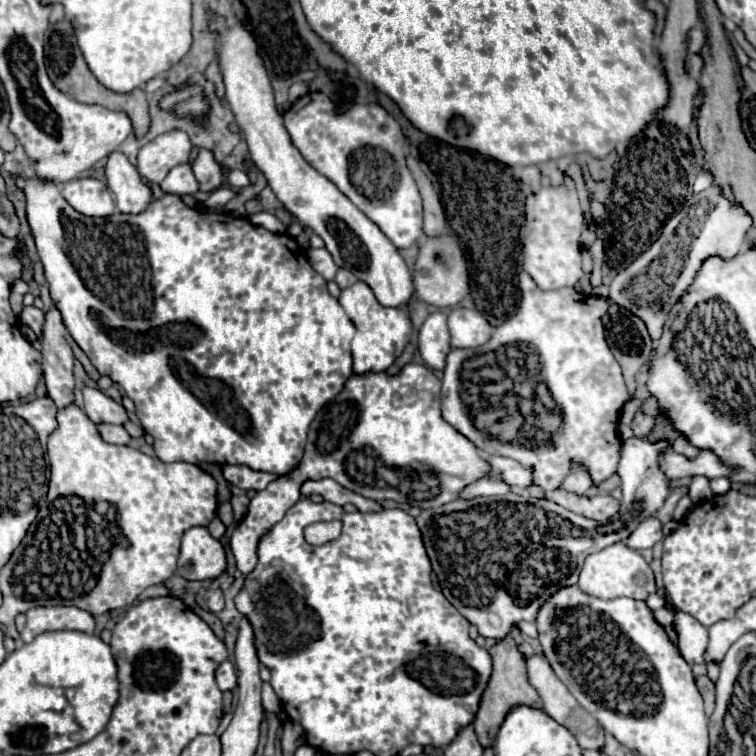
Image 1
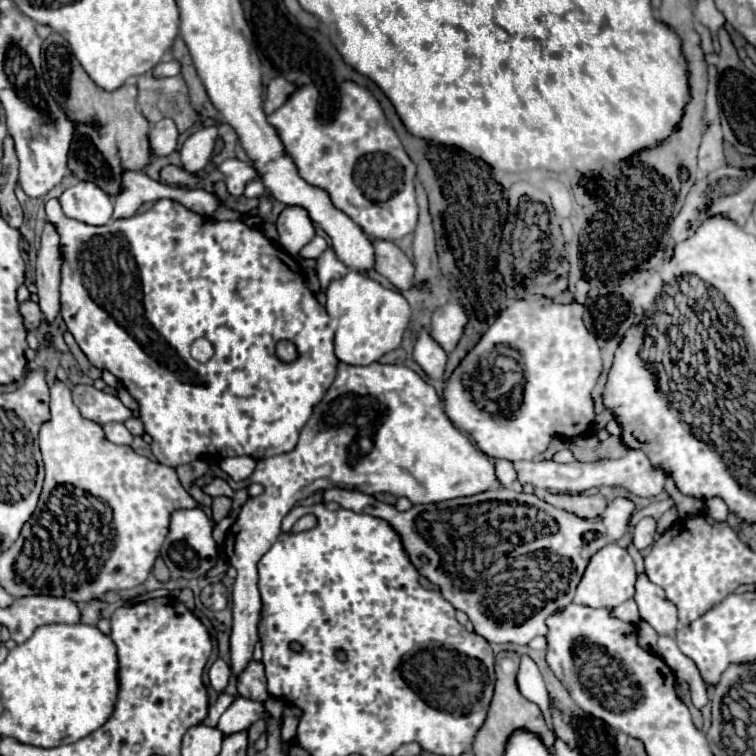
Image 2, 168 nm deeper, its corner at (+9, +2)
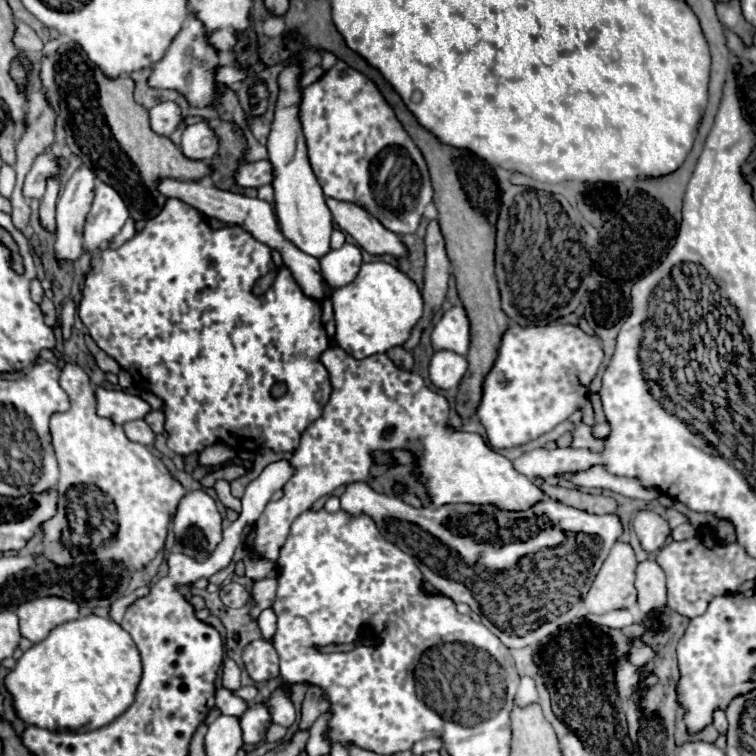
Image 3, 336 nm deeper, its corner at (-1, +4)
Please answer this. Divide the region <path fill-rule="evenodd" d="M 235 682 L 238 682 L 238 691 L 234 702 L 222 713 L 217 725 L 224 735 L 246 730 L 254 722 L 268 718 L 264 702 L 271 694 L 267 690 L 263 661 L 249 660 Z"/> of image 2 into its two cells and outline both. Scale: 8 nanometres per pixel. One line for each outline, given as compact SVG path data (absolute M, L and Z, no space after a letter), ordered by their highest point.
M249 660L248 665L239 672L235 682L238 682L236 695L249 700L265 702L271 694L267 690L267 679L263 661Z
M236 695L234 702L222 713L218 722L218 729L224 735L246 730L258 720L266 720L268 712L264 702L257 702Z

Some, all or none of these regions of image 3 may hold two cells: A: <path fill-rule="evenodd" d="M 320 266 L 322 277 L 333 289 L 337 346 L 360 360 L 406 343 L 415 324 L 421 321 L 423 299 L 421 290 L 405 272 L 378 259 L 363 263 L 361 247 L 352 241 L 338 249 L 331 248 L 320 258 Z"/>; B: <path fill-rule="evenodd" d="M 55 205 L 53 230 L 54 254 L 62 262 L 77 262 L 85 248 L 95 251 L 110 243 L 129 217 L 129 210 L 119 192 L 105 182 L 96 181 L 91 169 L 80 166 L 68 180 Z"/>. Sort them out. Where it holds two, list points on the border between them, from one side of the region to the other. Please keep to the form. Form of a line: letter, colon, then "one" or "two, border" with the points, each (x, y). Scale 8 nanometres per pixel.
A: two, border (363, 263), (357, 274), (350, 281), (333, 290)
B: two, border (96, 181), (93, 188), (93, 197), (82, 228), (82, 239), (86, 247)

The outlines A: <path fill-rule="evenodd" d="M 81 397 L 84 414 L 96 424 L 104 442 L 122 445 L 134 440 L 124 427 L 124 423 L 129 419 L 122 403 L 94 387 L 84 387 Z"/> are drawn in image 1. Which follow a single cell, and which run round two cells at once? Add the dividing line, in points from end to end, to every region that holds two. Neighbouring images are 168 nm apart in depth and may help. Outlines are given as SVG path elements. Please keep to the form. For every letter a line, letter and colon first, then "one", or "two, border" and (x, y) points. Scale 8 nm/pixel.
A: two, border (96, 425), (102, 422), (123, 425)

